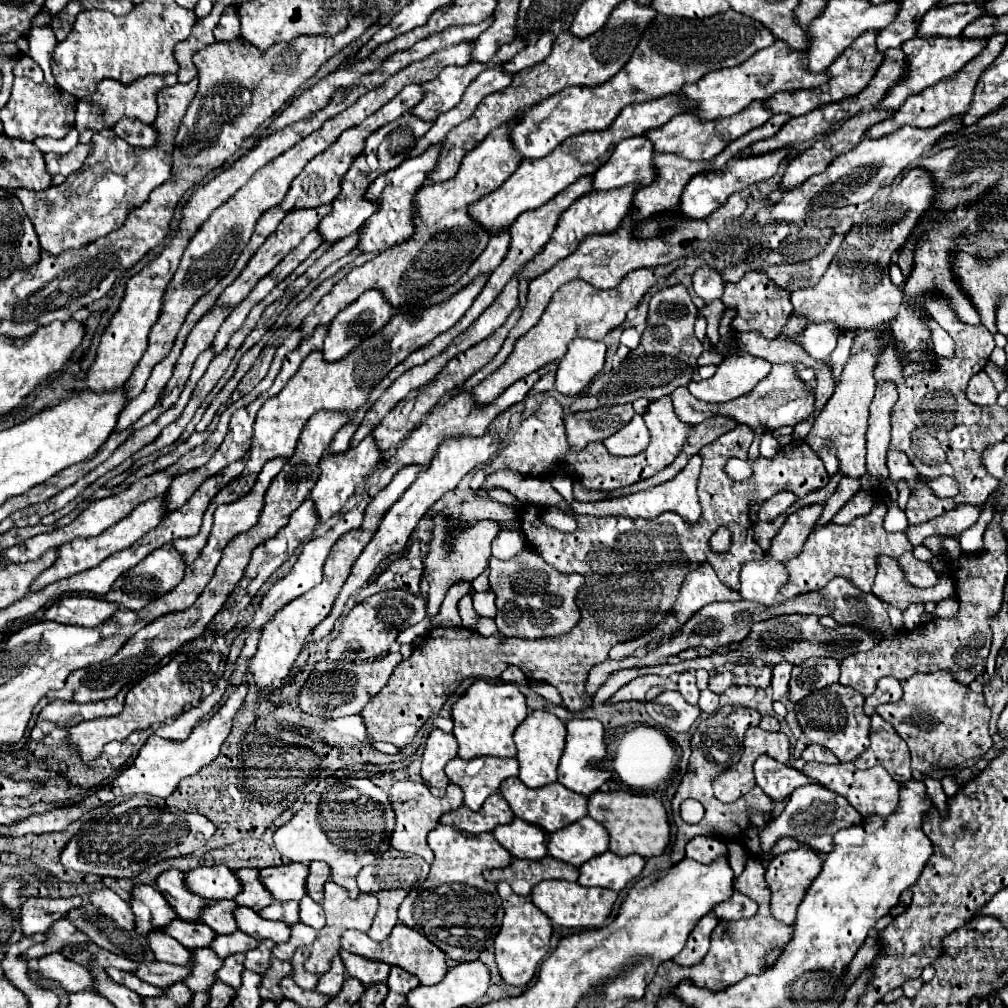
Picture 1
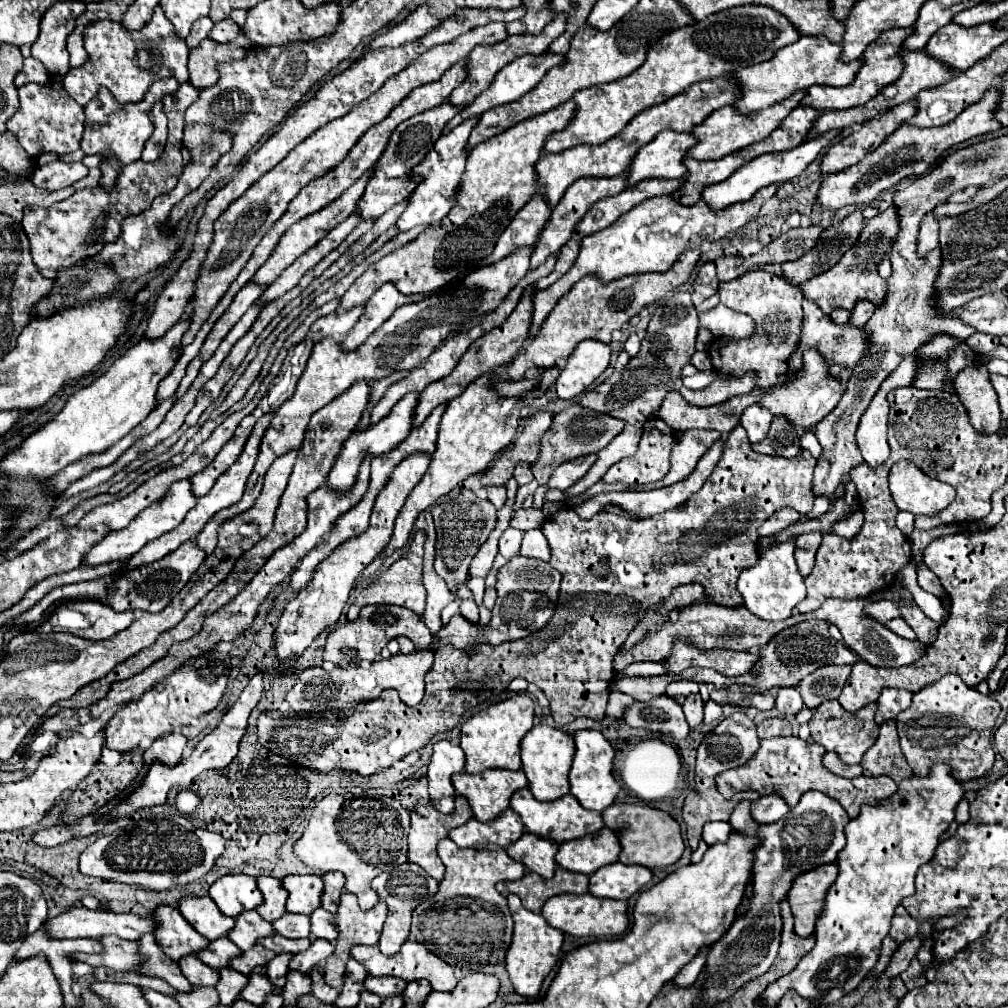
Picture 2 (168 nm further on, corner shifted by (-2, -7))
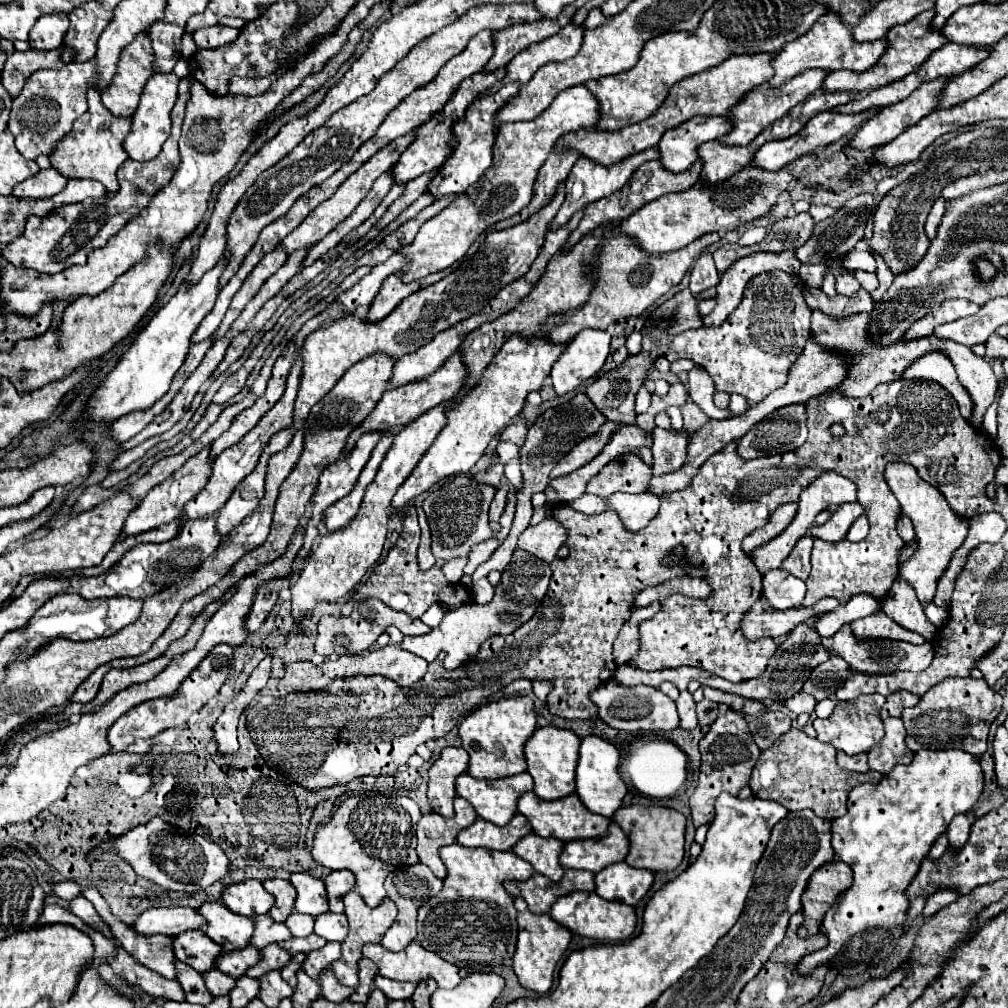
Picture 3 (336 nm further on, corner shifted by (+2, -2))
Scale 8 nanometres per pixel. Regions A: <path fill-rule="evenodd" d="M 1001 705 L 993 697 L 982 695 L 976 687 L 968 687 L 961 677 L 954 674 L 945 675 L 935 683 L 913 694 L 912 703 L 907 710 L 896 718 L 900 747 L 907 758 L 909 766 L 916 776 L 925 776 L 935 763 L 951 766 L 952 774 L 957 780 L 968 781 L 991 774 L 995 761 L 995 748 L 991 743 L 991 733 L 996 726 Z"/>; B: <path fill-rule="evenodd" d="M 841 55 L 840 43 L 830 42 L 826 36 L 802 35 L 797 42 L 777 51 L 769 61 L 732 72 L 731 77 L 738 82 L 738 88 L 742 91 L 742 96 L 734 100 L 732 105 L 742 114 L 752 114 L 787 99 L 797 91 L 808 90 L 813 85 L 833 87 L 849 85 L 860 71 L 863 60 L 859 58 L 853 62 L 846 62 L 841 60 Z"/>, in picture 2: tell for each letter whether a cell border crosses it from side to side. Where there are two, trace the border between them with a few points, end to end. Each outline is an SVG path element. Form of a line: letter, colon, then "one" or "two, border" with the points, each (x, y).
A: one
B: one

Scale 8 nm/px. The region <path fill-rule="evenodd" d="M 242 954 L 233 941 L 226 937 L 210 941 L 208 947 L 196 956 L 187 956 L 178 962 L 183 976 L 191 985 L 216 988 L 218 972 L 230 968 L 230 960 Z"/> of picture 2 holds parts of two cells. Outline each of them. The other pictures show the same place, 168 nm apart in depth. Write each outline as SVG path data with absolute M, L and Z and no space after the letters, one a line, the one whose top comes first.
M222 937L222 939L210 941L208 947L196 956L204 965L219 972L221 968L230 968L230 960L241 954L241 950L233 941Z
M187 956L178 962L183 976L191 982L191 985L216 988L218 971L202 963L197 956Z

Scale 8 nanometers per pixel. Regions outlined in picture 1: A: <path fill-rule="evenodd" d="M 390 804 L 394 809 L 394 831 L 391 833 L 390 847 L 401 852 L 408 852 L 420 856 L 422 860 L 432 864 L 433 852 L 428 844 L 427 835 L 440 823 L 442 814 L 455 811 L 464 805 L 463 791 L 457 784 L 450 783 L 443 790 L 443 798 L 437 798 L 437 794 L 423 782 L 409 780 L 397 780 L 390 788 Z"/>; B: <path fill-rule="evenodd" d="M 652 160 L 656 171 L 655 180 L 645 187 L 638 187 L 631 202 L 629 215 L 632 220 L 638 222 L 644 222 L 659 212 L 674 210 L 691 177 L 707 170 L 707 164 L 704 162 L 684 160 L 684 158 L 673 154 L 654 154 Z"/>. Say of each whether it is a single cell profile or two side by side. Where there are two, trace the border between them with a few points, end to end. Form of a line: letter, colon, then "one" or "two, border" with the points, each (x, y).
A: one
B: one

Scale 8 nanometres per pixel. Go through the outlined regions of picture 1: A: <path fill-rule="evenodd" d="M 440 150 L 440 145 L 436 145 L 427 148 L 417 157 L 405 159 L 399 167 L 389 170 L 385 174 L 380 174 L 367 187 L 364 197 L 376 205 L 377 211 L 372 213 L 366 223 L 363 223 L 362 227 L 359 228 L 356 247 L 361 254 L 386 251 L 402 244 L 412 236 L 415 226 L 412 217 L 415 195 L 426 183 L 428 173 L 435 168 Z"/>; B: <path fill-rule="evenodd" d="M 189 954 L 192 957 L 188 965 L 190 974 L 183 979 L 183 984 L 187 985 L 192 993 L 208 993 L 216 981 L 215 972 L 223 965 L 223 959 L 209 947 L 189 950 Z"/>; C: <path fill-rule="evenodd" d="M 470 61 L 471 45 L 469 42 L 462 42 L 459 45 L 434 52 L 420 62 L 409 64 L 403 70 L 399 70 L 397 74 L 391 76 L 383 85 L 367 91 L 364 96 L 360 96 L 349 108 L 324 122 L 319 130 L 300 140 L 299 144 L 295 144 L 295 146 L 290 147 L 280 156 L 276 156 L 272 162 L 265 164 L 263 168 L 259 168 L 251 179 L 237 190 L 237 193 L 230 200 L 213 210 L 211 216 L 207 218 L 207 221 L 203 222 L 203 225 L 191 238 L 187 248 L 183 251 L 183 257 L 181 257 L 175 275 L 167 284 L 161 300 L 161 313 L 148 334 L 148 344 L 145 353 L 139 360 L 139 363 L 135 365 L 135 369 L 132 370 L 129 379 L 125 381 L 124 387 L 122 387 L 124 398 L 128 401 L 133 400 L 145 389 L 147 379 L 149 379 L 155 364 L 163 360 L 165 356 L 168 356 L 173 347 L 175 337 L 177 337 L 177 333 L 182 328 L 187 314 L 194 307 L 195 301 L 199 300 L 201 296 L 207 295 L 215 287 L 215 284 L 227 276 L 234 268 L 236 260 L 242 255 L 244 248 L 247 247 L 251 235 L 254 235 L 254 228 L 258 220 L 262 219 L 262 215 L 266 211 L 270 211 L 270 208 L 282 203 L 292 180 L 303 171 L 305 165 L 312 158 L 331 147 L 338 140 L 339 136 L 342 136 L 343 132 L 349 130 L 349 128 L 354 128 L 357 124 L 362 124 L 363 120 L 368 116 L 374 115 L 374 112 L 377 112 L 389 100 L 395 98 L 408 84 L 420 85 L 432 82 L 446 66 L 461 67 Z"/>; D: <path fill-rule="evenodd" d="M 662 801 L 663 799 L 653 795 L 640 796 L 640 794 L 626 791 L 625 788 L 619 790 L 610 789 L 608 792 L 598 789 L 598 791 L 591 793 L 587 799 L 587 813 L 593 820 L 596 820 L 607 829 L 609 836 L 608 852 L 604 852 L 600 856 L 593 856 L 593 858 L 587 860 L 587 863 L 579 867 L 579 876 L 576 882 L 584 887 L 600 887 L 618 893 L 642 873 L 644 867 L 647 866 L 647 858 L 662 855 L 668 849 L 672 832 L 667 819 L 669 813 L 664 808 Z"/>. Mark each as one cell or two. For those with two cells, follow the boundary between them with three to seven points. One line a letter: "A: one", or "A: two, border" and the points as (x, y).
A: one
B: one
C: one
D: two, border (608, 851), (610, 850), (619, 856), (635, 853), (646, 858)

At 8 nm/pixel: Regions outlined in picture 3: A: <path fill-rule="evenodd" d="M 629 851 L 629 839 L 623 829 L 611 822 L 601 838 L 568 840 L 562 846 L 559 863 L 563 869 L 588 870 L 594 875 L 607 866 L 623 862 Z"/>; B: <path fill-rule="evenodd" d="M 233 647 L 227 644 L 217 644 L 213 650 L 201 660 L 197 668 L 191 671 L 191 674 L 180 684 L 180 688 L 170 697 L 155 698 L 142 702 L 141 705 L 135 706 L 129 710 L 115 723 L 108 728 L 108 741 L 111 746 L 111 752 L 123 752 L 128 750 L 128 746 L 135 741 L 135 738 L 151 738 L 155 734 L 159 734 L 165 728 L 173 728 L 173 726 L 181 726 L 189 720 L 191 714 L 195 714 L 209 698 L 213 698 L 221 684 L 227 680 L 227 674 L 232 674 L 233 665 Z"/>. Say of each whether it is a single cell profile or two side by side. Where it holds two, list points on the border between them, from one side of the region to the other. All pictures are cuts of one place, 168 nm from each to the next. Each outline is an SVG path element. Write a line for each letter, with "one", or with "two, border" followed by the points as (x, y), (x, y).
A: one
B: one

